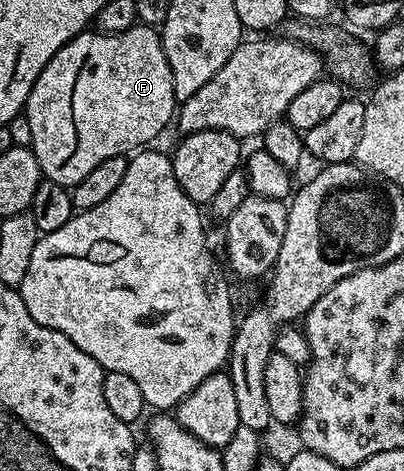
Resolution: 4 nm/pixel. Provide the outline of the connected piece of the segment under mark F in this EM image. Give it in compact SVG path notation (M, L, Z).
M138 25L127 29L123 33L115 33L114 35L103 35L96 29L86 29L81 34L76 35L71 41L67 41L67 45L63 45L63 49L59 49L59 53L55 53L55 57L51 57L51 61L47 61L43 73L39 73L39 77L35 81L35 85L25 102L23 114L31 125L31 141L33 143L31 150L39 161L42 176L55 181L63 188L72 189L76 183L83 181L83 177L87 177L87 173L91 173L91 169L95 169L95 165L107 161L107 157L115 157L116 155L128 156L130 153L152 144L149 142L168 123L170 126L174 122L175 108L178 106L178 103L179 100L177 100L173 92L171 65L167 61L167 53L163 53L163 45L161 44L158 28Z

